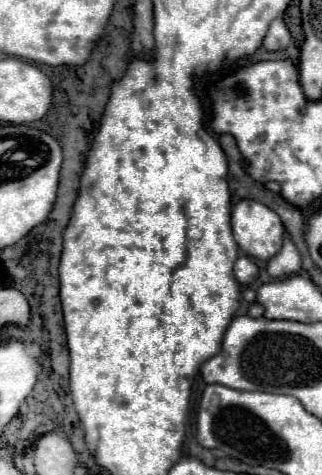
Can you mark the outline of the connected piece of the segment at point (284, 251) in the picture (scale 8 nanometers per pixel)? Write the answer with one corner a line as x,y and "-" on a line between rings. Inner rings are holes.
285,232
283,236
283,248
267,262
267,272
271,276
289,276
297,274
301,270
301,256
295,248
291,236

